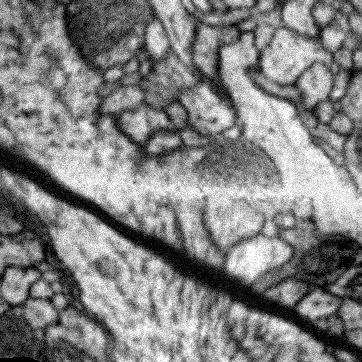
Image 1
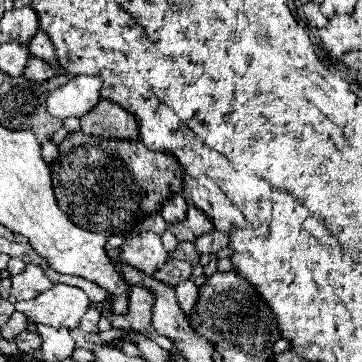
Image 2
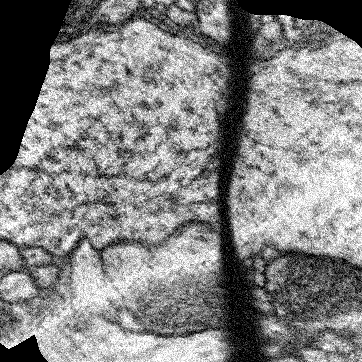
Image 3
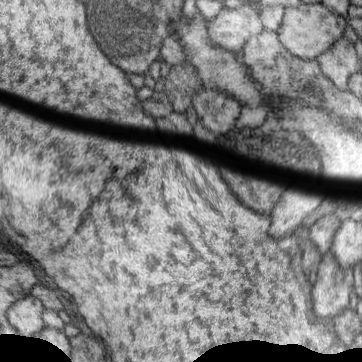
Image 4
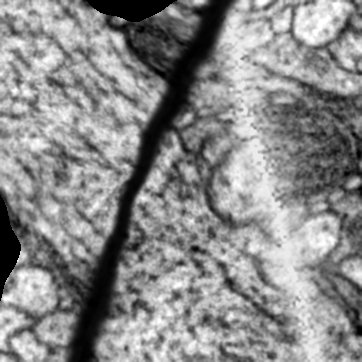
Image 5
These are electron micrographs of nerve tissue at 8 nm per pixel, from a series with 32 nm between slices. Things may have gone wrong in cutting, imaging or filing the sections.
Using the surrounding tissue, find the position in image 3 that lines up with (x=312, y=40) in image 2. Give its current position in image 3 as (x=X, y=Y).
(x=199, y=41)

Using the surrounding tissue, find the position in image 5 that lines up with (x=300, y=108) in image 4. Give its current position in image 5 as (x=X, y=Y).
(x=320, y=91)

